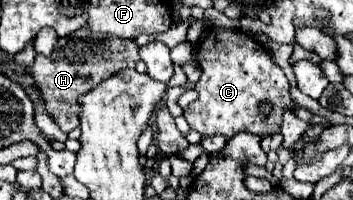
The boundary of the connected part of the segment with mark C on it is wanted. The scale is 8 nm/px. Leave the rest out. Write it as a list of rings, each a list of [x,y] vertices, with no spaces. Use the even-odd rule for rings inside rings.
[[[208,28],[206,38],[196,52],[196,60],[202,68],[202,76],[194,86],[198,100],[184,108],[184,118],[188,120],[190,128],[202,136],[222,134],[224,138],[232,138],[238,132],[268,136],[280,126],[282,110],[296,108],[282,68],[272,62],[266,46],[242,30]],[[264,102],[272,106],[270,114],[262,112]]]

